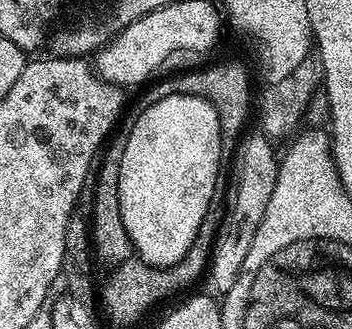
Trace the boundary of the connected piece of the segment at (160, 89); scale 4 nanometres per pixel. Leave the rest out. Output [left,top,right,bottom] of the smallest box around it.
[136,62,251,164]

